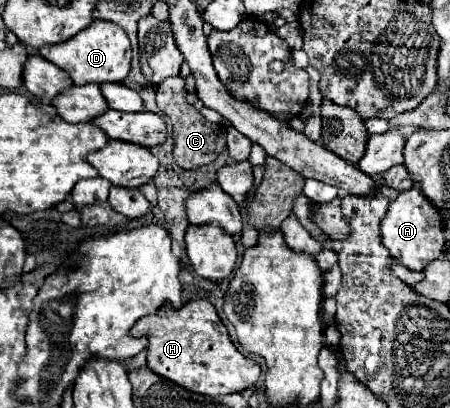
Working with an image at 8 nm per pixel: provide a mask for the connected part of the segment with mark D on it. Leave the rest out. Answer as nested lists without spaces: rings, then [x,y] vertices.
[[[93,21],[83,33],[77,33],[71,41],[63,41],[63,45],[49,45],[43,47],[41,57],[51,61],[53,65],[69,71],[69,77],[75,85],[87,83],[121,83],[131,71],[131,45],[127,33],[111,23],[111,21]]]

